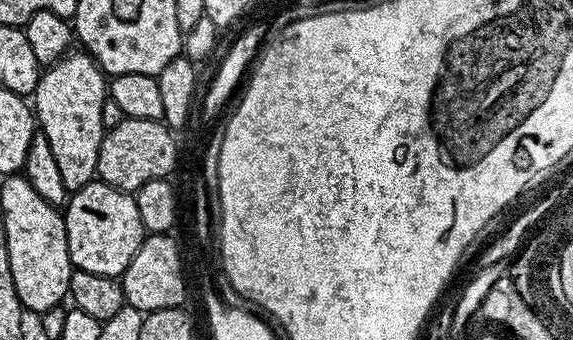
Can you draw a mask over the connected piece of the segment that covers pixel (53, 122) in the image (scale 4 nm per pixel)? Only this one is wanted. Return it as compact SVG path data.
M76 51L45 67L34 93L34 115L39 131L46 142L50 142L50 150L54 150L54 159L62 173L62 182L66 182L70 190L97 179L98 150L106 131L104 100L106 104L109 99L109 81L100 65L83 51Z

